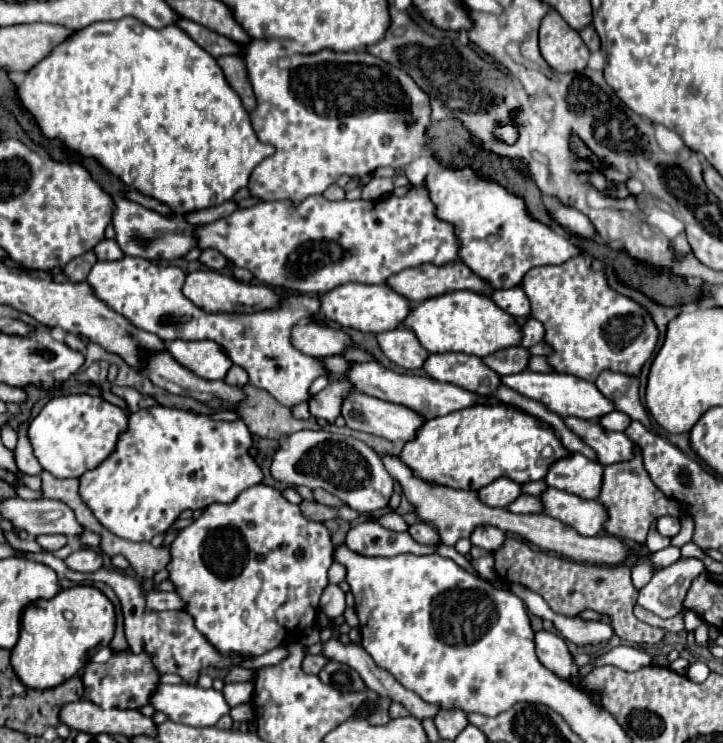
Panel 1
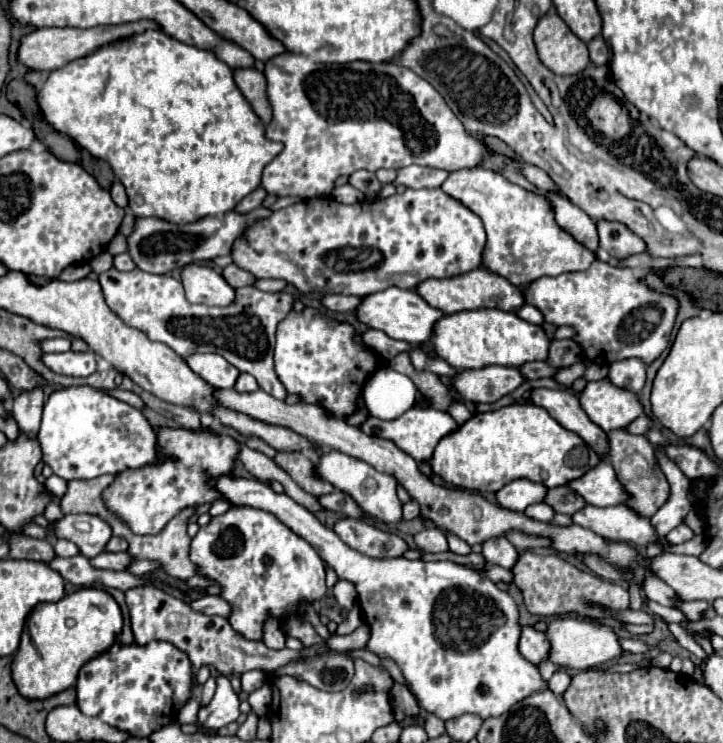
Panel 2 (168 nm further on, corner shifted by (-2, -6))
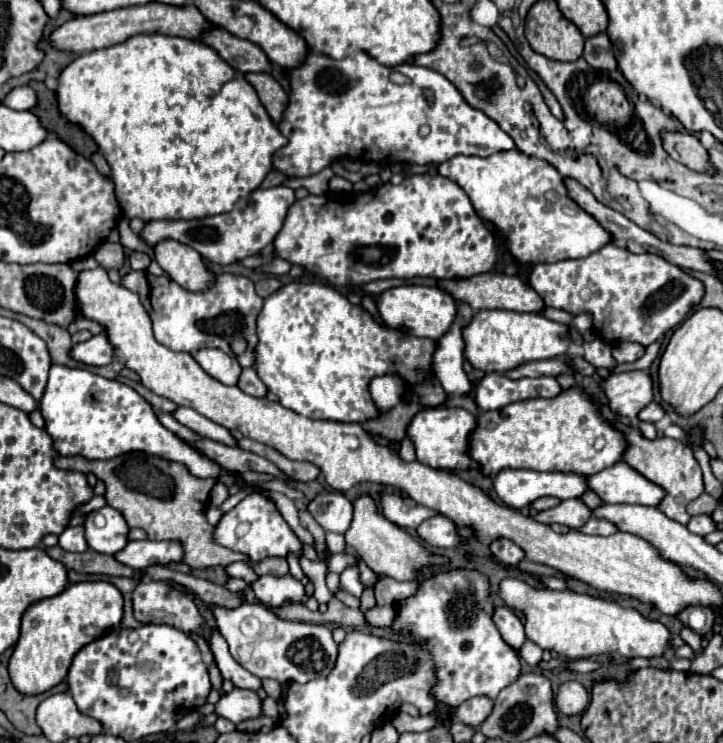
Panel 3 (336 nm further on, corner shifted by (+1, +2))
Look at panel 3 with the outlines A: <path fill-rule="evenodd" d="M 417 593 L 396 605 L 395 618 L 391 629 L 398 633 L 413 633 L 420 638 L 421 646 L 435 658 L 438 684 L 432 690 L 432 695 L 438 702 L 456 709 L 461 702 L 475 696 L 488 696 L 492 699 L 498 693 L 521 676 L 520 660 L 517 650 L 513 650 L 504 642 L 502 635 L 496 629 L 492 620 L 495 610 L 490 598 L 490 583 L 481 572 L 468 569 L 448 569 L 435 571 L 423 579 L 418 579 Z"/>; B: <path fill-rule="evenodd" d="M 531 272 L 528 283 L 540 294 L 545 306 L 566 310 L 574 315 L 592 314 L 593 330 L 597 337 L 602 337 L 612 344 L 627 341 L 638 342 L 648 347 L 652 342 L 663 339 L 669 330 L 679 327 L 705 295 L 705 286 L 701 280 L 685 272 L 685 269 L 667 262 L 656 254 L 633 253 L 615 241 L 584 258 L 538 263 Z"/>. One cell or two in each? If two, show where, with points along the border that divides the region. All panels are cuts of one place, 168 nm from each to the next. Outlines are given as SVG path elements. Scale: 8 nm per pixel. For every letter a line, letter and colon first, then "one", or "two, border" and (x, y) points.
A: one
B: one

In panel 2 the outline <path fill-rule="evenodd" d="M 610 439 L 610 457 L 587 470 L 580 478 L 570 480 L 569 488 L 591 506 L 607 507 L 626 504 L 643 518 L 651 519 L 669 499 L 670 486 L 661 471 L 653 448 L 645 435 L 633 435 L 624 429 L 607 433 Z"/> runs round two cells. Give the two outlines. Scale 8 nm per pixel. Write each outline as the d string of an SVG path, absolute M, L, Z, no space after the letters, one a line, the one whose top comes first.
M624 429L612 430L607 433L610 439L611 452L608 461L614 468L620 484L622 484L627 500L625 504L643 518L651 519L655 512L669 499L670 486L665 474L661 471L653 448L645 435L633 435Z
M608 459L591 467L580 478L570 480L568 485L591 506L620 506L628 498Z

